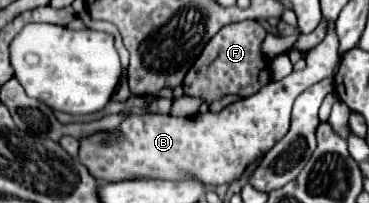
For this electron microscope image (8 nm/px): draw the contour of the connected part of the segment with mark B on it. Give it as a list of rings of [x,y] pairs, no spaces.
[[[328,21],[326,25],[326,37],[324,41],[314,47],[306,57],[306,67],[302,71],[294,71],[282,81],[270,81],[270,85],[264,85],[258,93],[252,97],[246,97],[242,101],[236,101],[222,111],[206,111],[192,117],[174,117],[174,115],[160,115],[160,113],[146,113],[146,115],[130,115],[118,131],[122,137],[116,143],[104,143],[104,135],[96,133],[88,139],[80,141],[80,161],[82,165],[102,183],[114,183],[124,179],[136,179],[136,177],[152,177],[152,179],[172,179],[194,175],[204,185],[222,185],[236,181],[250,163],[254,163],[258,157],[268,153],[276,141],[280,141],[288,129],[290,129],[290,111],[294,99],[306,91],[310,85],[322,81],[324,77],[332,77],[338,69],[340,55],[338,55],[338,35],[334,33],[334,23]]]

